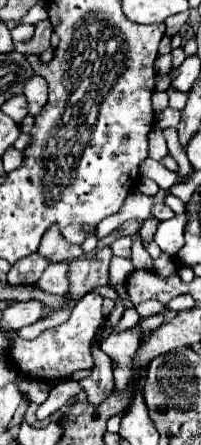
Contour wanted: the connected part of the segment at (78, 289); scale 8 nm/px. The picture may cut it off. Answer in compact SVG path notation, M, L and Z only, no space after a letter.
M104 247L94 257L76 259L68 265L68 279L70 279L70 299L62 307L74 307L78 299L94 291L94 287L108 285L108 263L112 259L110 247Z

